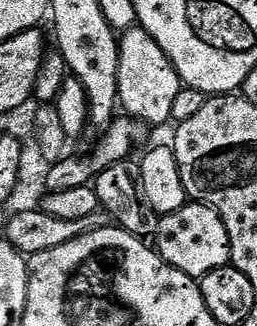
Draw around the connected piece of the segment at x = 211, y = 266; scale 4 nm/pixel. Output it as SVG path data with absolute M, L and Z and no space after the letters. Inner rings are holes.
M187 204L176 212L161 215L156 235L156 249L172 268L201 280L208 272L230 265L230 241L224 220L210 206Z

